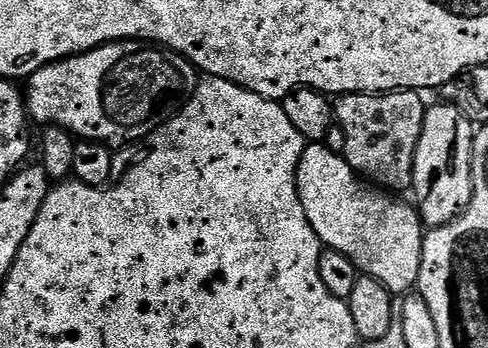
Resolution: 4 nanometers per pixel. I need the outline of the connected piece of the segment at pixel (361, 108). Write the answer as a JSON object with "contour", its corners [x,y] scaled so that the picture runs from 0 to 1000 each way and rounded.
{"contour":[[[861,264],[703,267],[686,290],[686,348],[711,388],[705,457],[750,523],[789,549],[844,546],[850,434],[867,376],[875,290]]]}

